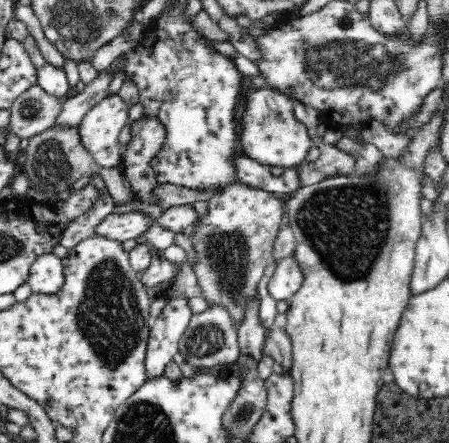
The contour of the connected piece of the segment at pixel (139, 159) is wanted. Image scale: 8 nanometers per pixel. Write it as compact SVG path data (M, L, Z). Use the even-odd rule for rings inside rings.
M147 114L141 119L131 120L128 124L129 130L131 130L131 140L129 140L125 152L122 152L119 164L121 173L127 179L136 199L147 204L162 204L162 196L158 194L161 184L157 180L152 165L155 156L159 156L159 152L167 142L167 127L163 121L159 120L159 117Z

